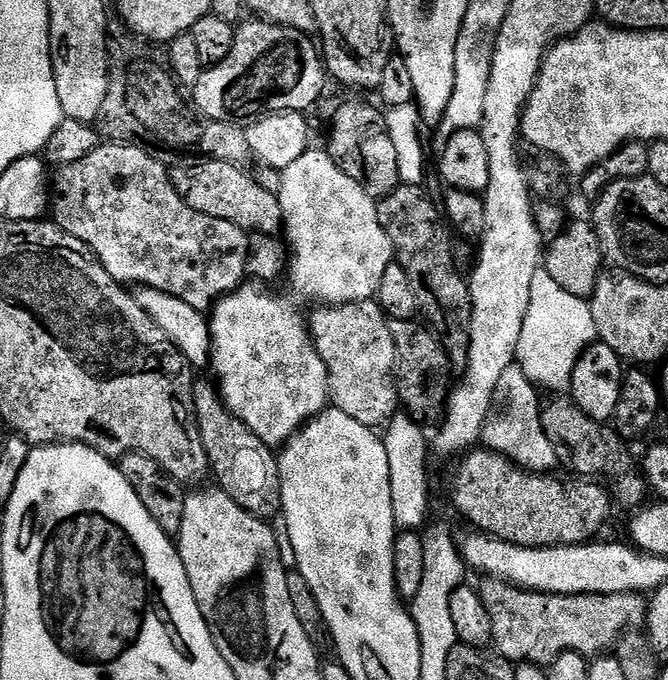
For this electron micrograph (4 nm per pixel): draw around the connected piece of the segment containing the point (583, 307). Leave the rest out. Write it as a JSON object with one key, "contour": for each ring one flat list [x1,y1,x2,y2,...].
{"contour":[[541,275,533,283,532,305,529,308,529,316,525,320,518,360,523,365,525,374,537,385,545,384,548,388,556,388,559,384,567,385,571,381,580,357,592,347,598,335,596,335,596,316,592,313,591,306,580,297,583,295,565,286,555,275,547,275]]}

